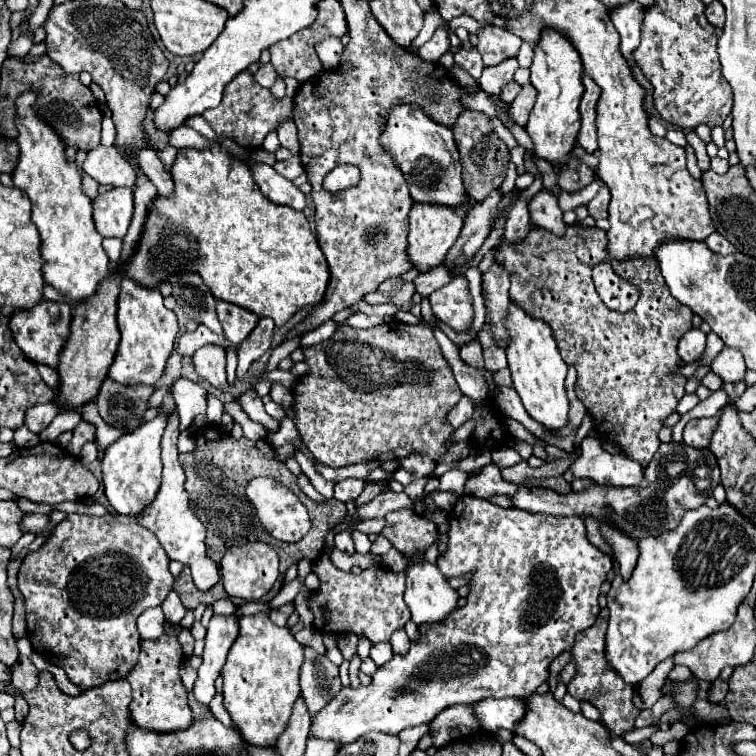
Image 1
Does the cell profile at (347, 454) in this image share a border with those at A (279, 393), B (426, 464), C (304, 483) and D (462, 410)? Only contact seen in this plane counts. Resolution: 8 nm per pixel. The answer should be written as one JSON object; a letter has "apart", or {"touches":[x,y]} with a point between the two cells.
{"A":{"touches":[291,403]},"B":{"touches":[420,453]},"C":"apart","D":{"touches":[449,411]}}

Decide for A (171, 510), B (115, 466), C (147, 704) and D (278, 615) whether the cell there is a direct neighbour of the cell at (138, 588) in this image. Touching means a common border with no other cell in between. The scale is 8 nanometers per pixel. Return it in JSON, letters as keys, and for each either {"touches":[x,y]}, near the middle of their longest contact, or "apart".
{"A":{"touches":[155,538]},"B":{"touches":[126,515]},"C":{"touches":[136,662]},"D":"apart"}

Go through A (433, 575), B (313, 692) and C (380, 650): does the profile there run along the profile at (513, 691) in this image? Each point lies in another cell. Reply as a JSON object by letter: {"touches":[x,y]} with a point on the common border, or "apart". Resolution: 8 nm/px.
{"A":{"touches":[440,620]},"B":{"touches":[327,701]},"C":{"touches":[387,661]}}

